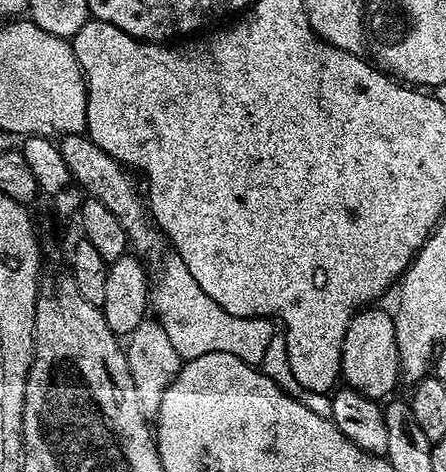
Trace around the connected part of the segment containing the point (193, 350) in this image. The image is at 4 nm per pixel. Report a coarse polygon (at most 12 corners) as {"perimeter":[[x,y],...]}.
{"perimeter":[[178,255],[153,280],[151,308],[180,359],[220,352],[259,366],[266,317],[236,318]]}

